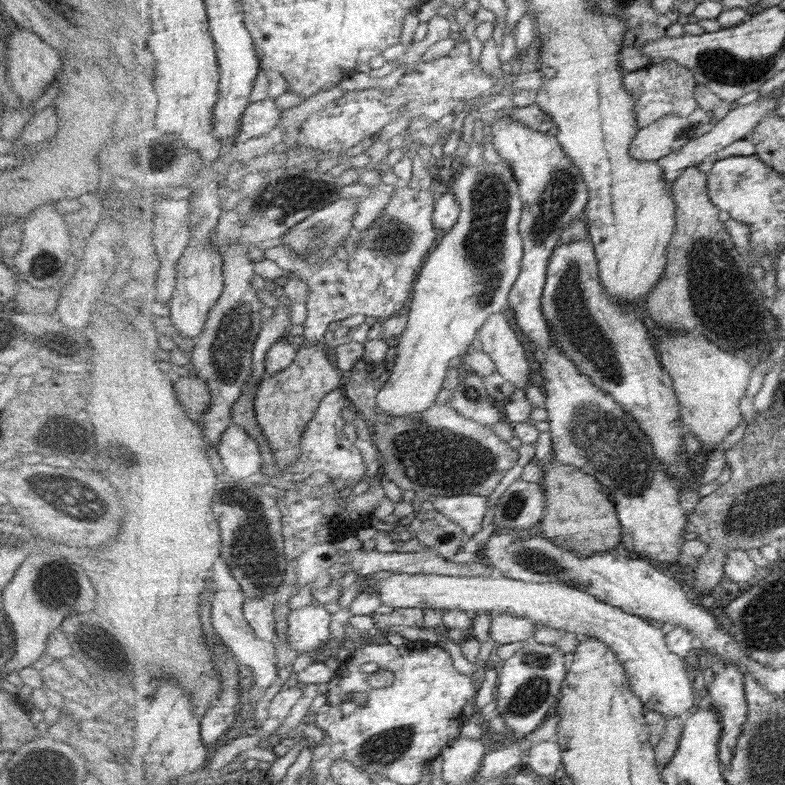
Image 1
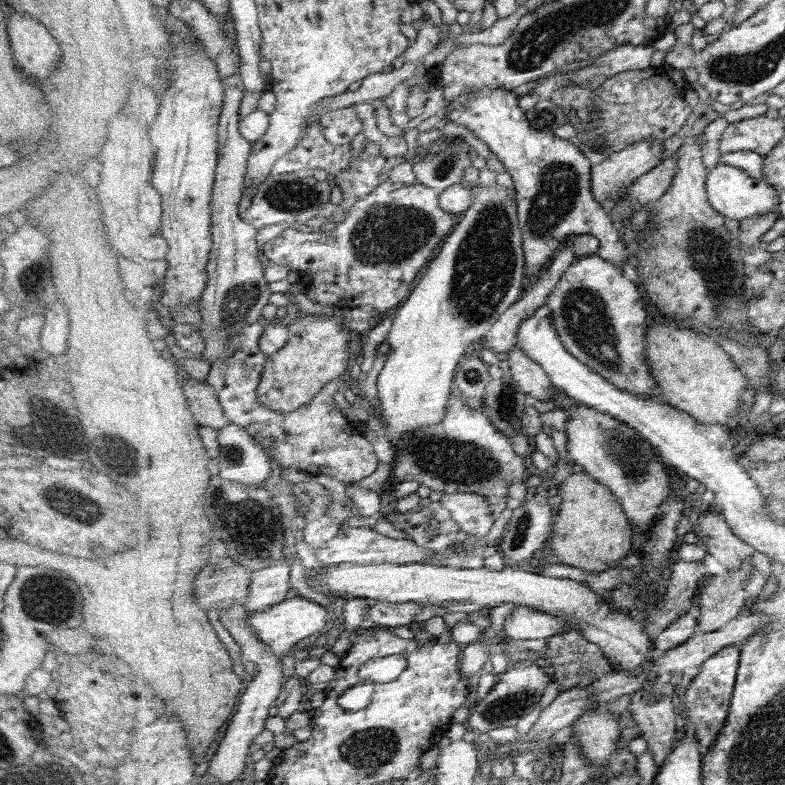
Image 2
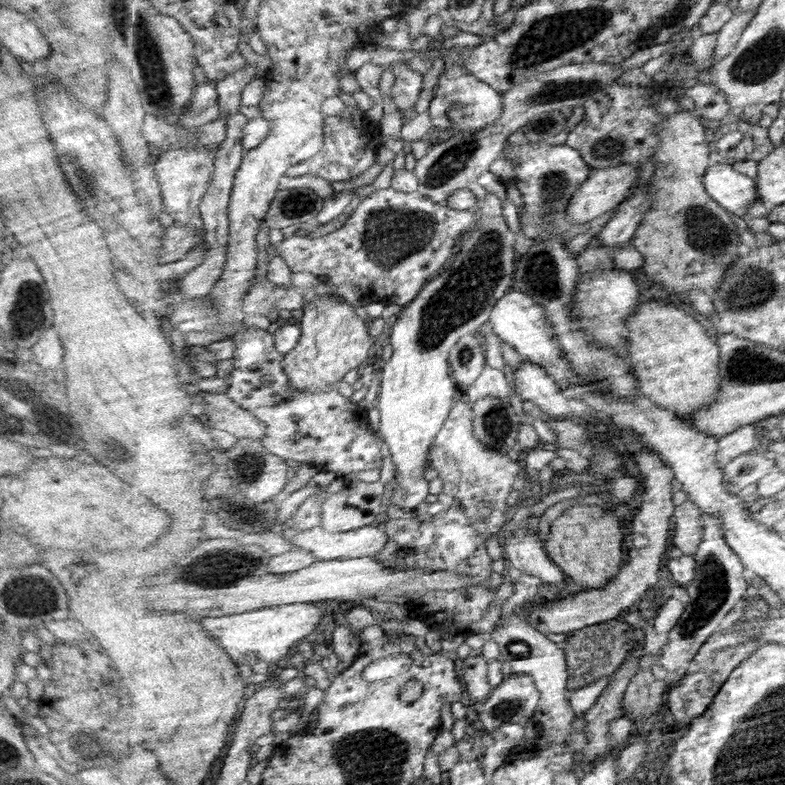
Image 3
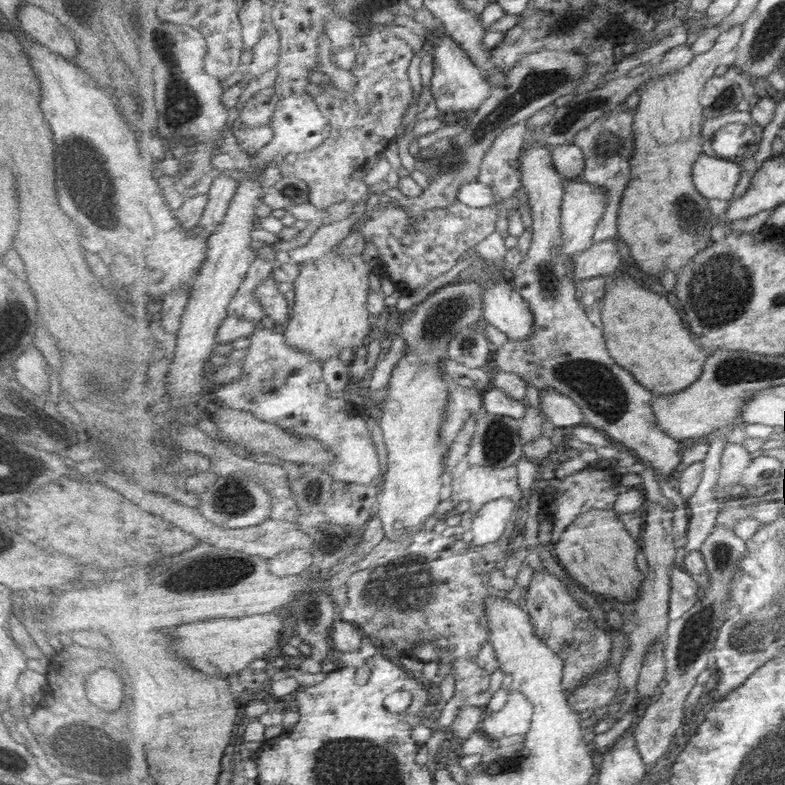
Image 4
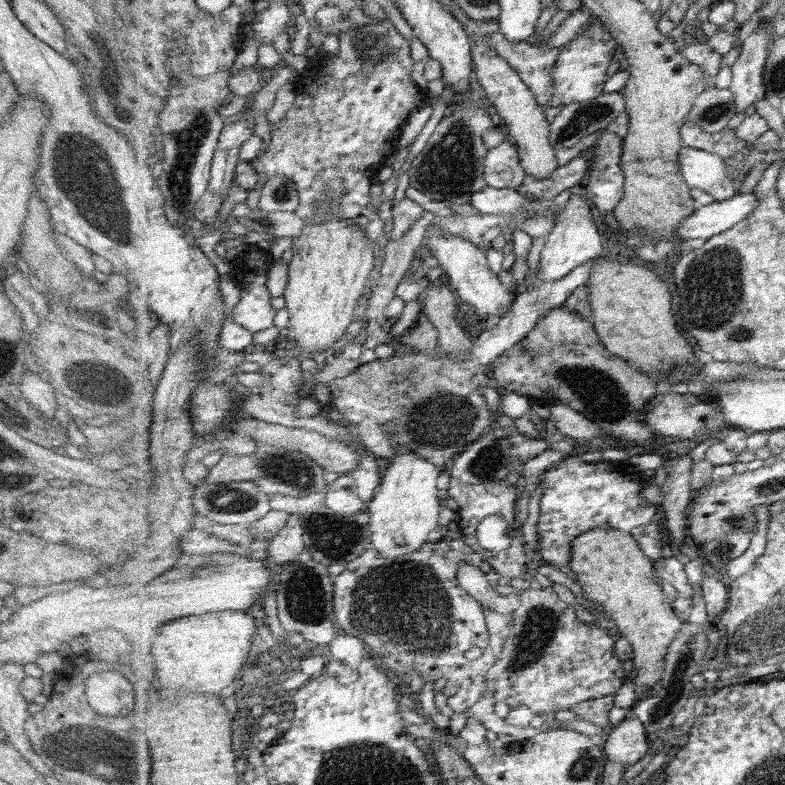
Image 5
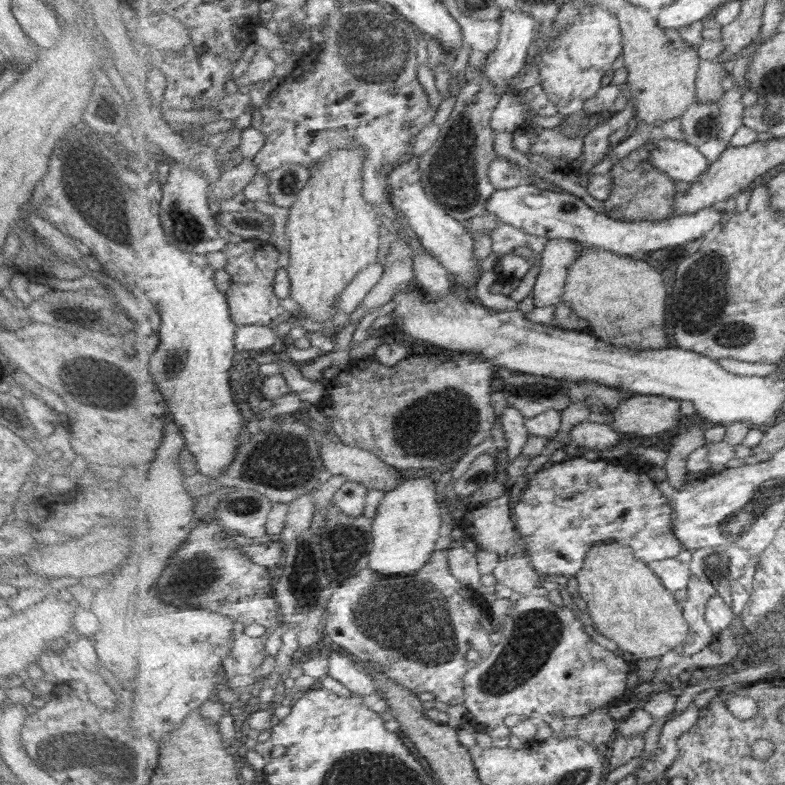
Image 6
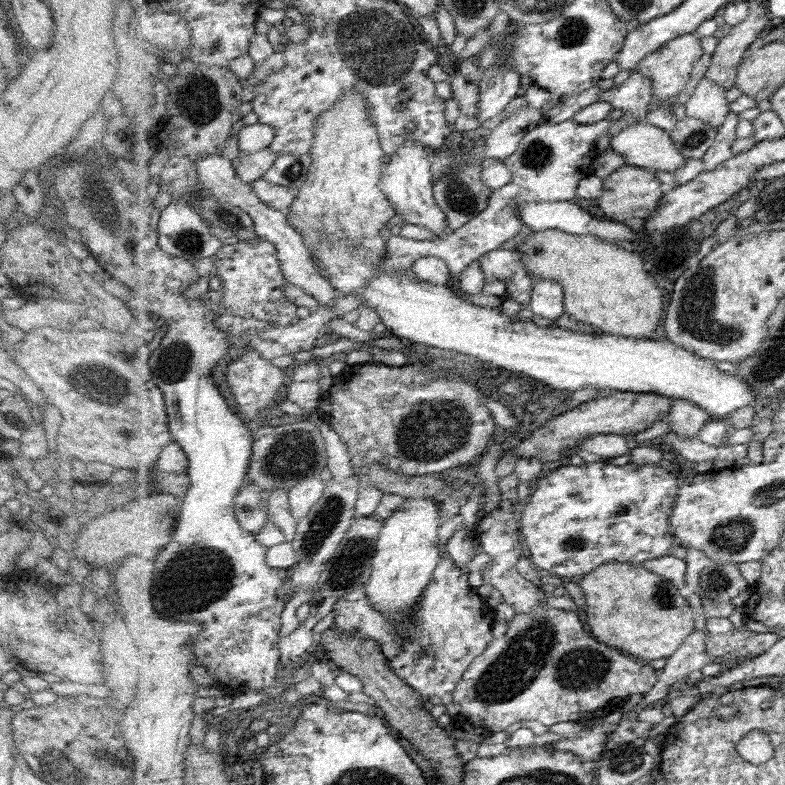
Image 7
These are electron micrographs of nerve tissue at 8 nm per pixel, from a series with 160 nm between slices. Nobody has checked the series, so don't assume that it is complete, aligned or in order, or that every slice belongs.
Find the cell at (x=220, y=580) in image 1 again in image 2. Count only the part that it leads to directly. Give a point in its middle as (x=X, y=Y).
(x=258, y=703)

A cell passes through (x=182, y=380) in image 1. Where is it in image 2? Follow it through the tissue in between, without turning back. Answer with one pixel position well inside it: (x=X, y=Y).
(x=203, y=398)

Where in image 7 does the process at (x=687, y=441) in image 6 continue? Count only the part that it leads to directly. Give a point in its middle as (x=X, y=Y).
(x=687, y=419)

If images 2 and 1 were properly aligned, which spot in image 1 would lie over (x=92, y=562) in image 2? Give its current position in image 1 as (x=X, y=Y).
(x=92, y=559)

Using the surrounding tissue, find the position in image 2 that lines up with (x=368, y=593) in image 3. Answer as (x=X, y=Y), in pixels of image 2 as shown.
(x=359, y=596)

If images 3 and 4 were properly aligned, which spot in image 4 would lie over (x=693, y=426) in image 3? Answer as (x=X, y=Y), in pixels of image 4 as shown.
(x=691, y=415)

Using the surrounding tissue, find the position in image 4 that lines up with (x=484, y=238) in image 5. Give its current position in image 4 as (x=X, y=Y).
(x=482, y=236)

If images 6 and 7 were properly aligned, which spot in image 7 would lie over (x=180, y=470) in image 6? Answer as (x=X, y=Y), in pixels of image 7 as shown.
(x=180, y=470)

